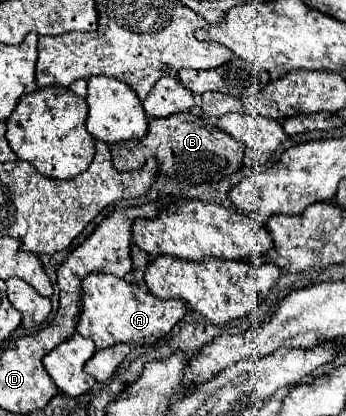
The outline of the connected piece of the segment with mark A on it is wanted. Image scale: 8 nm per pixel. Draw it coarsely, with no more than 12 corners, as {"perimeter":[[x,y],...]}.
{"perimeter":[[87,275],[77,333],[151,345],[187,313],[137,283]]}

